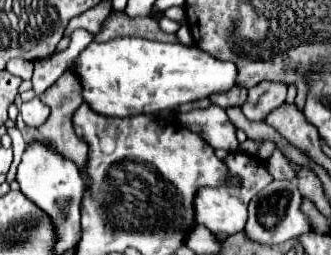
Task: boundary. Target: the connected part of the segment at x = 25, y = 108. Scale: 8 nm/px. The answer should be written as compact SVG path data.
M35 96L33 100L21 104L19 114L21 114L21 118L23 118L23 122L25 122L27 126L39 128L39 126L47 120L47 116L49 116L49 108Z

